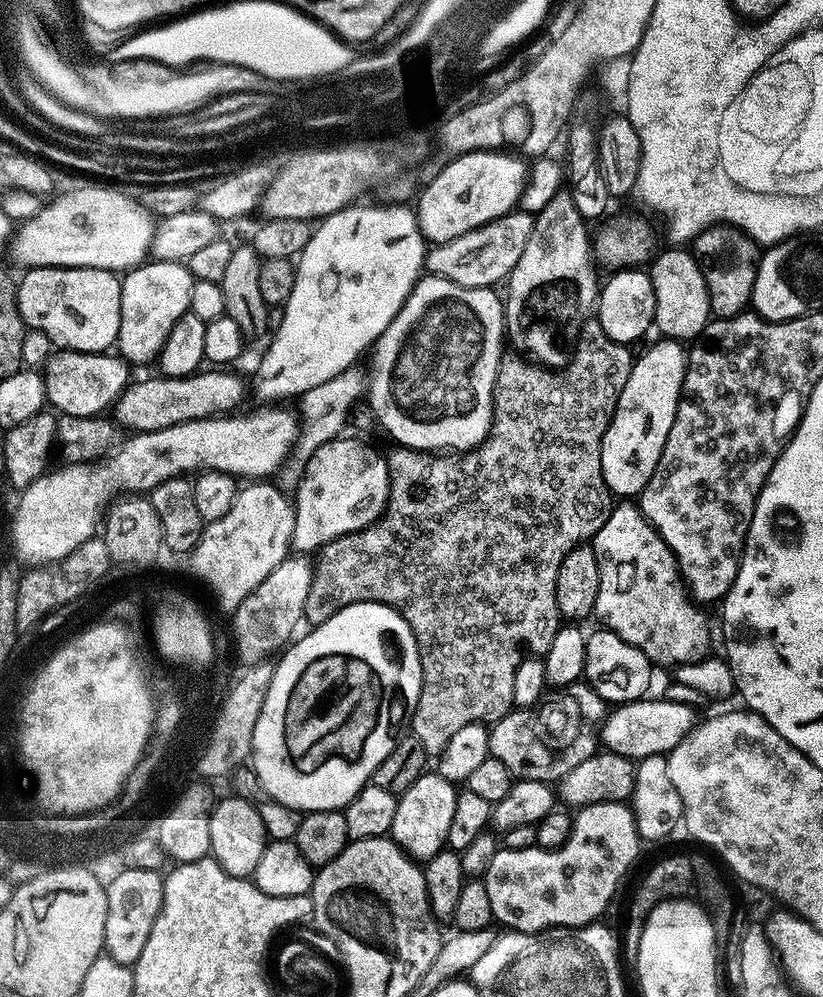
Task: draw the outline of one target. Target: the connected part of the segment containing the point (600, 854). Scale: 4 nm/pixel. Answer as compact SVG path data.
M598 802L587 804L575 813L572 833L560 848L523 848L514 850L497 847L490 866L484 871L483 882L486 895L490 897L492 919L497 925L505 924L505 929L514 932L543 932L553 928L581 928L597 923L608 908L620 879L628 872L628 867L640 856L642 841L636 832L636 820L632 817L631 807L621 802Z

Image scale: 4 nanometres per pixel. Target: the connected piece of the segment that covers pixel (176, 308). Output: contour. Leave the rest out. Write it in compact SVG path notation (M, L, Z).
M158 259L148 263L131 269L120 282L122 314L116 344L119 355L132 366L148 364L151 360L153 363L159 357L170 330L174 330L174 322L185 316L190 306L193 278L187 263Z

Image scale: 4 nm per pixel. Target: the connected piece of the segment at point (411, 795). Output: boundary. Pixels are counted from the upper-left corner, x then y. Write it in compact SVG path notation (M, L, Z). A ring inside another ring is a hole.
M439 774L417 778L405 792L399 793L390 839L416 862L434 858L448 843L450 821L454 818L457 785Z

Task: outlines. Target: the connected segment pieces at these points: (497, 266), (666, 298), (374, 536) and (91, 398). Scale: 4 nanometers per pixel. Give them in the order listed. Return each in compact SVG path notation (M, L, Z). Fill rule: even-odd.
M523 210L507 212L450 242L429 247L424 267L431 275L446 278L458 286L492 288L499 280L500 283L507 281L514 266L518 266L518 258L522 258L522 250L526 250L526 242L530 242L533 219L533 213Z
M668 246L653 262L650 275L656 303L655 331L660 331L659 335L669 340L695 341L707 329L712 307L706 290L706 278L702 278L702 270L691 251L684 246Z
M589 318L580 329L574 351L561 376L556 373L559 371L549 370L523 355L505 355L500 361L500 369L496 375L496 389L492 395L492 425L488 437L479 446L463 454L437 454L432 450L393 447L393 452L387 453L386 456L388 505L385 506L384 513L369 528L340 536L315 553L310 594L306 594L304 607L304 620L310 622L309 625L315 626L326 622L335 612L351 604L374 602L388 604L396 609L410 626L416 644L420 647L422 662L422 690L418 702L410 712L410 724L412 720L410 732L418 738L418 742L422 742L429 757L439 757L440 752L446 750L446 742L450 742L450 738L454 738L454 734L458 734L462 726L495 722L513 711L514 674L518 674L518 666L525 660L526 653L536 658L543 657L550 650L556 632L562 627L562 617L556 601L558 570L566 554L570 554L570 550L581 547L596 537L614 507L614 497L602 478L602 438L610 426L610 418L622 394L622 386L626 386L626 378L630 378L630 370L634 363L632 351L629 345L619 344L610 339L602 330L599 320Z
M56 350L53 353L53 356L48 360L48 365L42 368L42 375L47 403L53 404L51 407L57 413L65 416L99 416L105 411L103 408L111 409L115 405L116 399L122 395L130 383L129 365L119 355L103 352L70 352L67 350Z

